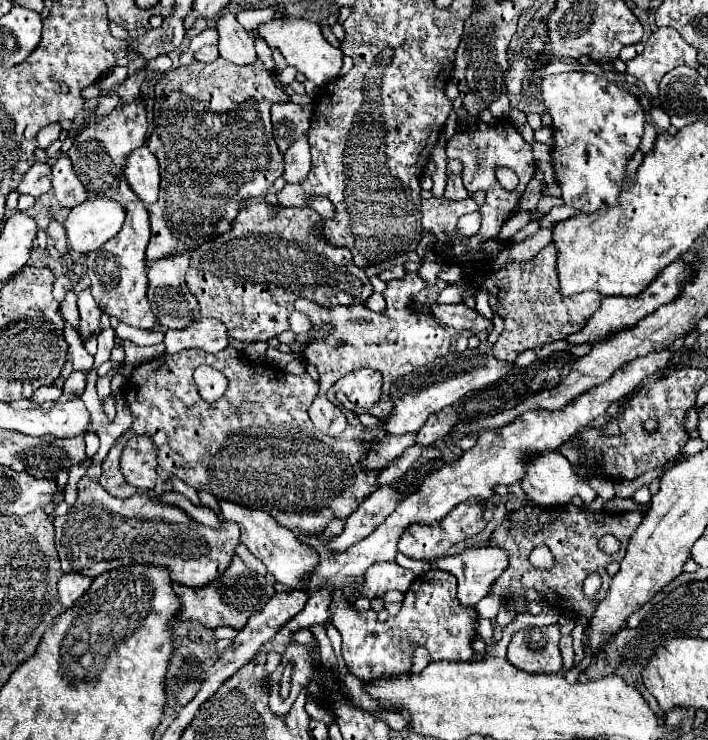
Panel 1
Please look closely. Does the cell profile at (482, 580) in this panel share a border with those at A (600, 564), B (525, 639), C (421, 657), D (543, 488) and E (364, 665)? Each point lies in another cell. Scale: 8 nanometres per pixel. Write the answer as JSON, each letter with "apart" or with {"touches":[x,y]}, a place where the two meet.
{"A":{"touches":[505,568]},"B":"apart","C":"apart","D":"apart","E":{"touches":[456,587]}}

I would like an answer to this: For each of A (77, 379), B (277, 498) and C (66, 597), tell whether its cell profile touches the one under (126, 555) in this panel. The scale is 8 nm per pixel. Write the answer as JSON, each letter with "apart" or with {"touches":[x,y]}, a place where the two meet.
{"A":{"touches":[85,385]},"B":{"touches":[107,491]},"C":{"touches":[79,572]}}

